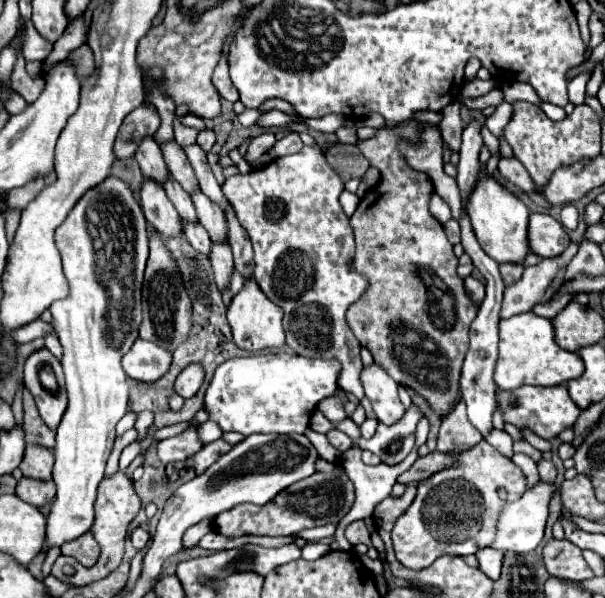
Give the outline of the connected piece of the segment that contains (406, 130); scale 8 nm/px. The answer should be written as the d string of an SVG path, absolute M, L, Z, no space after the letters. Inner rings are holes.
M408 121L396 127L384 125L376 129L374 137L358 139L356 143L370 165L380 171L380 181L366 191L358 203L358 209L350 217L350 225L356 235L356 255L352 267L368 279L368 287L362 297L350 305L346 319L360 345L372 351L374 361L380 363L392 375L392 379L418 391L428 401L430 409L444 417L458 395L460 369L470 343L470 323L476 317L478 305L468 299L464 281L456 275L458 259L452 251L452 243L446 239L442 223L436 221L428 209L430 197L434 195L432 179L426 173L412 169L400 151L402 141L412 147L420 145L420 133L420 123Z

